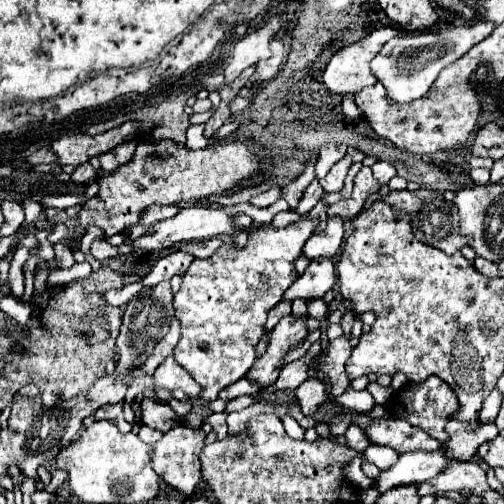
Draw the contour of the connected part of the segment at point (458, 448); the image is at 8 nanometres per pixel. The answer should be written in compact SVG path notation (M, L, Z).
M449 420L445 424L445 432L449 434L449 440L443 444L447 458L463 462L471 460L483 442L493 440L499 434L495 424L483 424L483 422L479 424L479 430L465 432L465 426L455 420Z

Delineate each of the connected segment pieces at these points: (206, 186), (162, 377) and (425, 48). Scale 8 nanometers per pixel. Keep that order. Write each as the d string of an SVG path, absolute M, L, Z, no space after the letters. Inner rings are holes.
M141 142L137 144L135 158L127 162L127 166L115 170L115 174L97 178L101 190L81 208L79 224L55 224L47 240L51 242L51 246L55 246L57 242L67 242L67 246L73 248L73 244L85 236L91 224L103 230L103 238L109 238L137 224L139 214L147 206L179 204L209 198L211 194L225 194L233 190L241 180L251 178L255 172L259 172L259 168L261 160L253 154L253 148L247 142L227 142L219 146L207 146L203 150L179 148L175 146L175 142L155 142L155 146L151 146L149 142ZM151 152L157 152L159 158L149 158Z
M171 356L155 370L155 384L157 388L167 388L169 392L179 388L183 390L189 398L197 398L199 394L199 384L191 378L191 374L187 374L185 368L181 368Z
M475 20L473 24L457 26L457 28L443 28L437 32L421 32L421 34L409 34L391 38L385 48L371 60L371 70L377 76L379 82L387 88L387 94L393 102L413 102L427 94L431 84L437 80L439 72L453 64L457 58L467 54L475 44L479 44L483 38L491 36L495 30L493 22L487 20Z

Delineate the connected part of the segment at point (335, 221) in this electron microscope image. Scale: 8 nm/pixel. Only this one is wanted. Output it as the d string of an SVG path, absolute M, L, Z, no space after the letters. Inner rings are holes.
M339 216L329 218L329 226L321 234L313 234L303 248L303 256L307 258L333 258L343 246L343 220Z

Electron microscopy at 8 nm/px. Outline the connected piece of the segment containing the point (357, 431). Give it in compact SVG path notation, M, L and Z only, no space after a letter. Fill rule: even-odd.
M351 424L351 426L347 428L347 432L345 432L345 440L347 440L347 446L349 446L349 448L359 450L359 452L363 452L363 450L371 444L369 438L367 438L367 434L365 434L365 430L359 428L357 424Z

